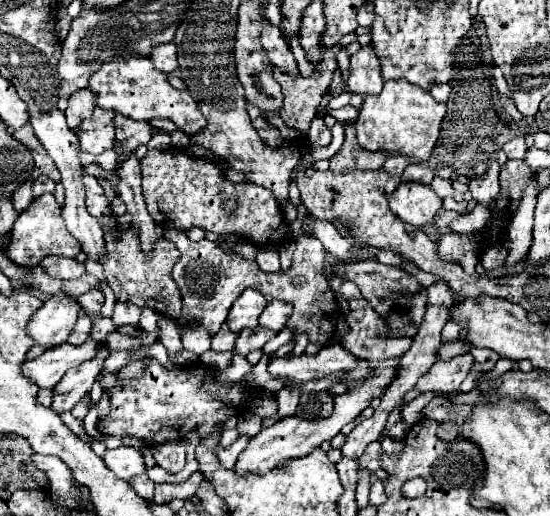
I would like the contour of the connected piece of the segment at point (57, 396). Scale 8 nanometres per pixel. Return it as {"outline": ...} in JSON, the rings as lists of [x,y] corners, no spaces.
{"outline":[[[99,349],[99,355],[93,357],[91,361],[85,361],[83,365],[69,369],[63,379],[59,381],[59,385],[53,389],[53,411],[65,413],[71,411],[75,407],[77,401],[81,401],[83,395],[87,395],[97,379],[97,375],[101,373],[103,361],[107,359],[109,349]]]}

